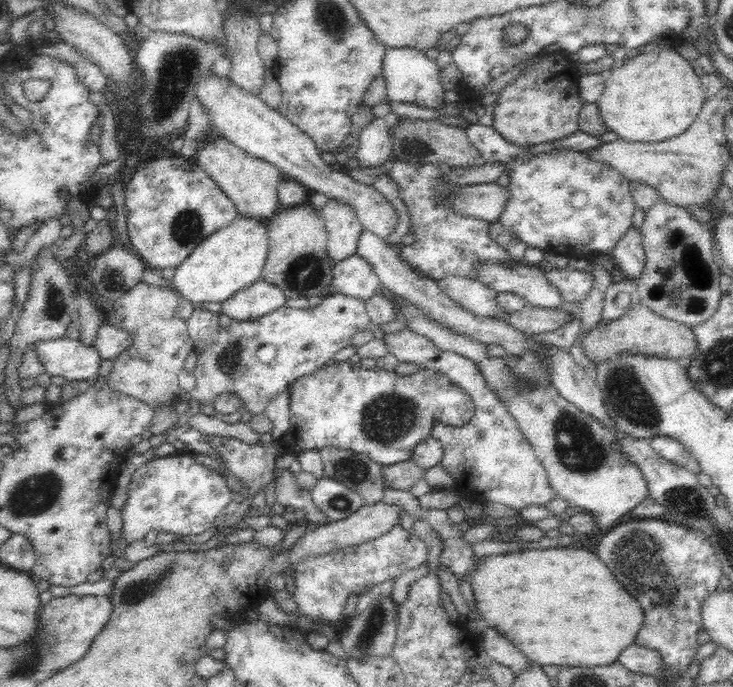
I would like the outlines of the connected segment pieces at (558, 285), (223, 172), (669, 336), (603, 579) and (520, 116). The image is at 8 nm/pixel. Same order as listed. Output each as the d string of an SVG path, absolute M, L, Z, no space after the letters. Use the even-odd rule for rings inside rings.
M552 268L544 271L544 277L566 303L579 304L594 288L594 276L582 270Z
M220 135L205 141L202 148L196 151L194 159L236 205L237 215L268 221L278 210L282 210L277 186L285 176L268 161L250 155Z
M641 301L632 306L619 320L606 326L596 326L583 341L583 346L593 366L598 361L607 361L614 355L646 354L686 361L698 351L698 340L693 327L659 316Z
M575 544L566 548L548 548L548 550L520 550L518 552L510 552L508 554L496 554L493 556L482 557L478 559L471 570L472 576L470 586L472 587L472 595L474 595L474 603L478 612L485 620L486 626L500 628L500 632L504 636L508 636L518 648L522 644L522 650L526 650L526 656L542 666L548 664L556 664L556 666L577 666L577 667L593 667L606 666L618 660L620 652L628 646L632 646L636 642L636 634L644 622L644 610L640 606L640 602L624 590L624 586L610 574L610 570L606 568L606 564L600 560L594 552L583 550L581 546Z
M561 50L531 67L499 91L493 112L494 129L506 141L524 146L560 140L580 131L578 116L583 104L578 88L581 73L576 64Z

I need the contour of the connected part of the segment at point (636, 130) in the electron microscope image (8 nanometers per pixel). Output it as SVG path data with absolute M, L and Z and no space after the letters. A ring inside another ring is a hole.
M673 41L665 42L665 48L662 47L653 47L650 52L634 53L632 52L629 57L625 60L625 63L621 63L616 70L611 70L607 73L607 78L604 82L604 90L598 99L596 104L598 105L598 111L608 127L608 131L615 131L618 134L618 138L626 139L626 141L640 141L640 142L656 142L663 141L672 138L673 136L678 136L682 134L689 126L694 122L696 116L701 111L704 101L707 99L703 93L703 88L701 87L701 79L699 78L699 70L695 63L688 61L686 58L682 57L675 49Z

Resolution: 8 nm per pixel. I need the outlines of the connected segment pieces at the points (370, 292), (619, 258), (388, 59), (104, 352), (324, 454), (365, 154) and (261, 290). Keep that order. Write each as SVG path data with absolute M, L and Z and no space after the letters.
M352 254L334 265L332 289L364 302L377 294L381 281L372 265L362 256Z
M630 225L630 228L623 234L617 245L610 252L613 260L630 281L636 281L642 276L645 265L645 250L641 239L641 229Z
M387 47L381 73L386 80L387 100L417 104L432 110L444 108L445 90L440 79L440 69L437 63L428 59L424 53L425 51L419 51L410 47Z
M104 323L96 334L93 346L103 359L112 361L130 348L132 342L133 336L130 332Z
M325 446L319 451L324 463L324 477L333 478L360 493L363 504L382 501L386 486L381 464L370 460L364 453L334 446Z
M376 117L362 129L355 154L359 166L381 166L390 158L393 152L388 122L385 117Z
M261 279L251 286L236 292L229 300L224 300L224 303L220 304L222 307L220 314L226 315L234 321L260 319L260 316L265 316L270 312L278 310L278 308L286 306L287 300L280 288Z

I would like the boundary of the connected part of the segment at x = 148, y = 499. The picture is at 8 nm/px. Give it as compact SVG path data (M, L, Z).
M181 450L172 456L152 458L134 472L130 480L130 488L128 488L128 500L121 512L123 521L120 529L121 540L127 544L150 540L156 532L194 536L194 534L200 534L212 528L213 522L218 518L220 511L231 501L234 492L228 487L227 479L222 473L197 463L193 456L194 453L190 453L189 450Z

